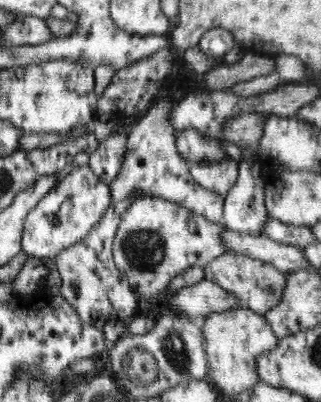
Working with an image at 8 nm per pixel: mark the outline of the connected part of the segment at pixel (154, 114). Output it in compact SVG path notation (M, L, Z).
M164 95L163 99L157 99L148 113L141 117L133 131L130 131L127 136L128 145L126 145L122 169L120 169L118 177L108 185L112 203L128 199L130 193L139 189L147 197L154 196L176 202L195 214L206 217L212 223L222 223L224 197L218 192L204 189L198 185L191 176L190 164L181 157L177 148L174 147L175 137L170 120L168 120L170 111L174 109L174 103L167 99L170 99L168 95Z

